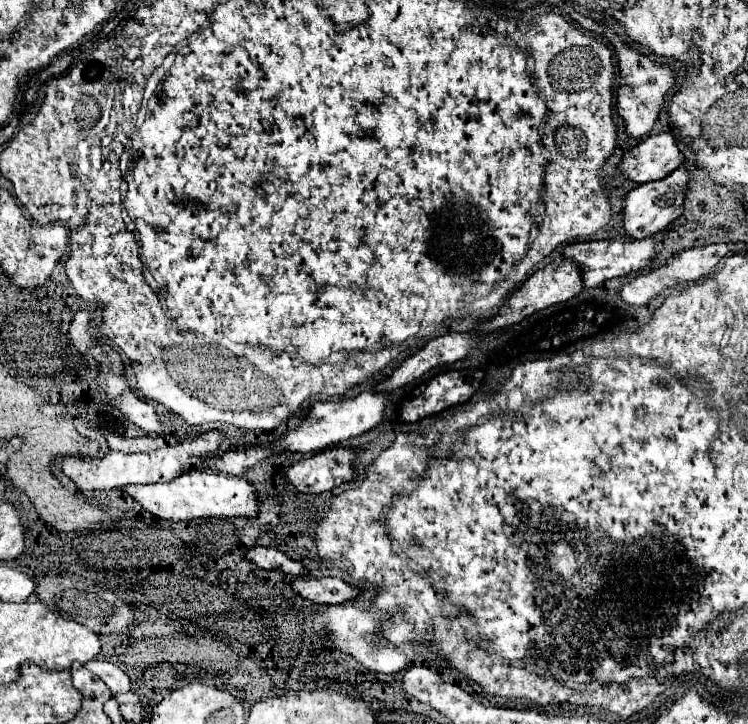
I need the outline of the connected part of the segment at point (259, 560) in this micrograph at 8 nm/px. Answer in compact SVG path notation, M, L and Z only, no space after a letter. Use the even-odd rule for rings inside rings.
M255 546L245 552L245 558L253 562L259 568L265 570L285 570L285 554L275 550L275 548L265 548L265 546Z

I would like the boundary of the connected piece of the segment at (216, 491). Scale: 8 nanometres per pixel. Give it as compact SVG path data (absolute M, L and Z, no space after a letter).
M191 470L185 472L173 482L161 482L161 484L135 484L121 488L125 494L129 494L133 500L137 500L143 510L151 512L157 518L165 520L195 520L195 518L233 518L233 516L255 516L257 514L257 496L249 482L237 476L229 474L209 474Z

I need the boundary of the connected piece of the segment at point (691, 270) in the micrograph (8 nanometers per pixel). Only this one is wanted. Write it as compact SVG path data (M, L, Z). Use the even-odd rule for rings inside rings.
M711 244L711 246L701 246L701 248L685 250L685 252L677 254L677 256L673 256L667 264L663 264L663 266L659 266L659 268L653 268L651 272L641 274L641 276L629 280L627 284L623 284L621 290L619 290L619 294L621 294L621 298L635 298L635 306L647 304L653 296L657 296L661 290L665 290L665 288L669 288L669 286L701 280L703 276L707 276L707 274L717 266L717 262L719 262L723 256L725 256L723 244ZM717 248L721 248L719 254L717 254Z

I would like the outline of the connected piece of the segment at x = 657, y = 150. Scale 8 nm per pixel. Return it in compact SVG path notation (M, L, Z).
M669 132L643 138L635 148L623 154L619 170L625 178L643 184L665 178L673 168L683 164L683 156Z

